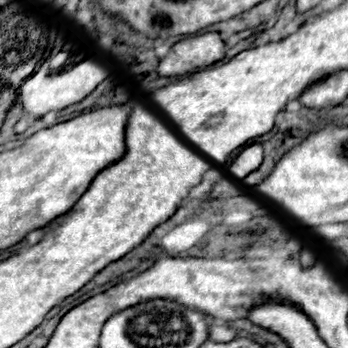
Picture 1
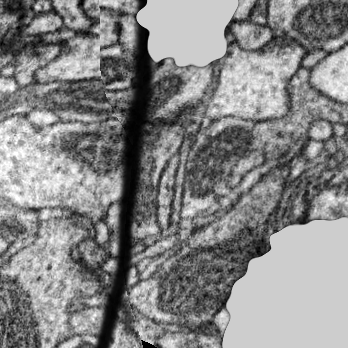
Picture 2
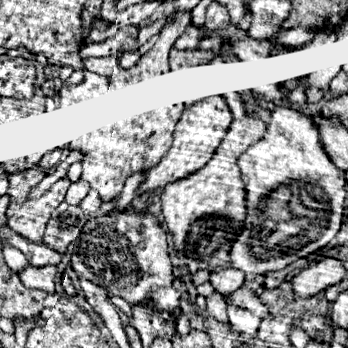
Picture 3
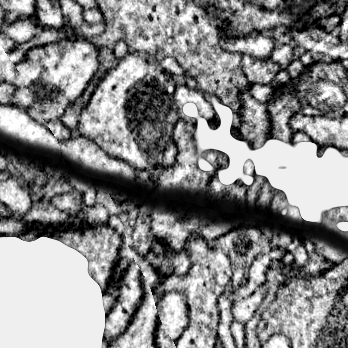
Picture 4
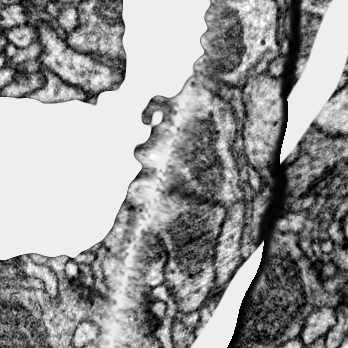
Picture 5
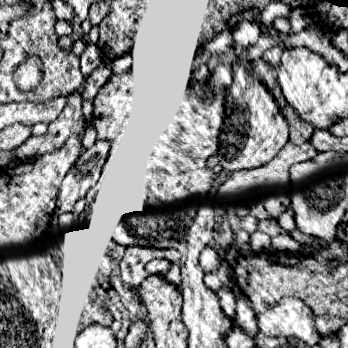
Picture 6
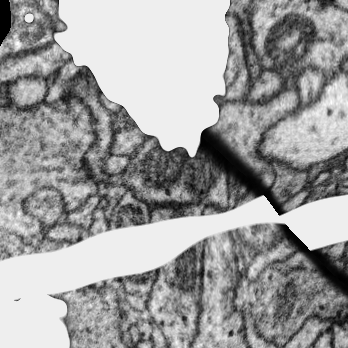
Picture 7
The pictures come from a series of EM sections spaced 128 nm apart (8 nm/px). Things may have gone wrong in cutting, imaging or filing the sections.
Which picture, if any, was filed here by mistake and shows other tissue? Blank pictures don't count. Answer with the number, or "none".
1

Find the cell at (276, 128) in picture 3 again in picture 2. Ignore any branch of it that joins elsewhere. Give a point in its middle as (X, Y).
(347, 77)

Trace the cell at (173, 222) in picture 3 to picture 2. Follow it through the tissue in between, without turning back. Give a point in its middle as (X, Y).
(253, 86)

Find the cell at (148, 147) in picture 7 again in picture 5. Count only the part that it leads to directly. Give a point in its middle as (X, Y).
(198, 152)

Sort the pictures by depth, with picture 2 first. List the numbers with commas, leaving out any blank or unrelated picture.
2, 5, 7, 4, 6, 3

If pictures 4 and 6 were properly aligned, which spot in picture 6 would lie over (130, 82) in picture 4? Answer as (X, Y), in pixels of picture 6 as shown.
(258, 83)

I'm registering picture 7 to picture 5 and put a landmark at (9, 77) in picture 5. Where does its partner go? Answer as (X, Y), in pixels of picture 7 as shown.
(16, 22)

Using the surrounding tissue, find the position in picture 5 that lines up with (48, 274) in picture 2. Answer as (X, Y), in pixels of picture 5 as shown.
(55, 306)

